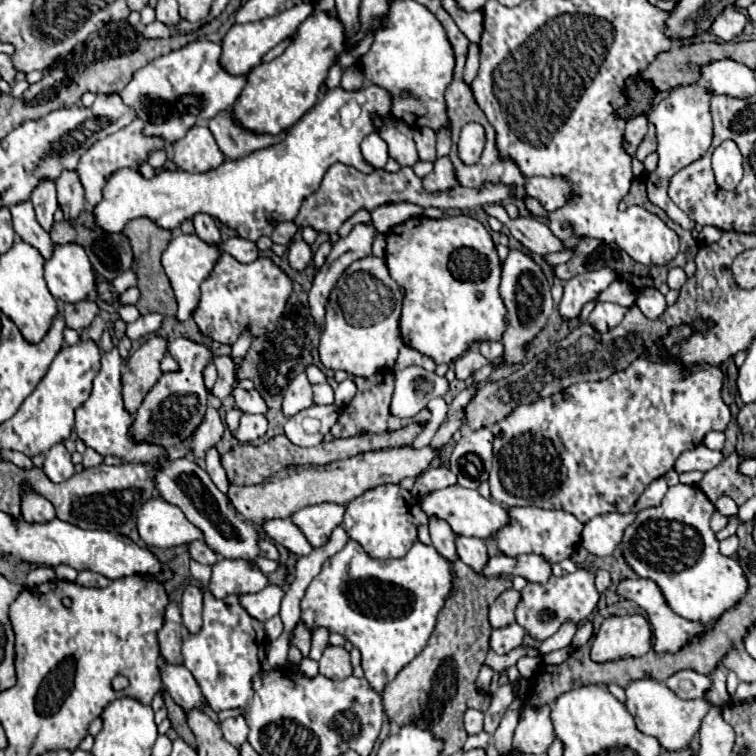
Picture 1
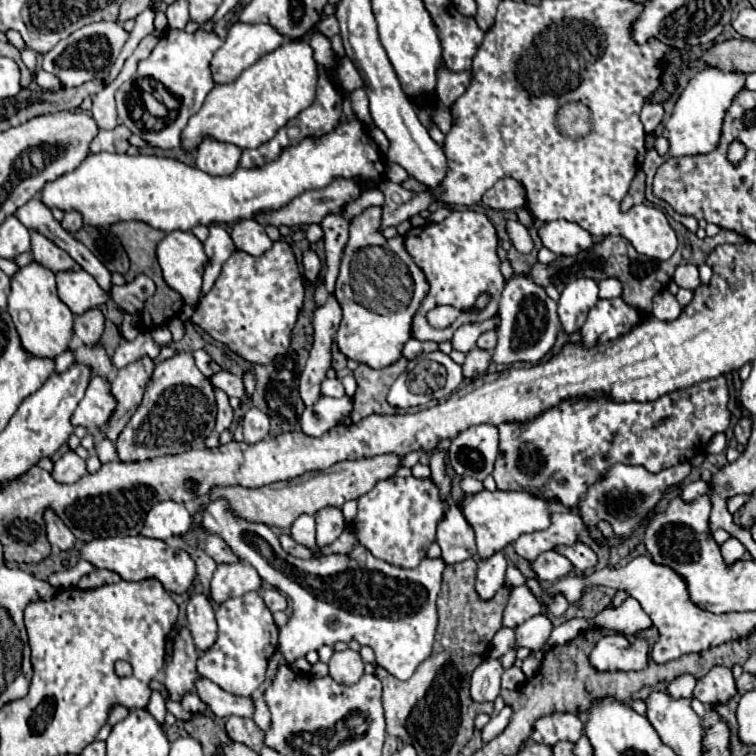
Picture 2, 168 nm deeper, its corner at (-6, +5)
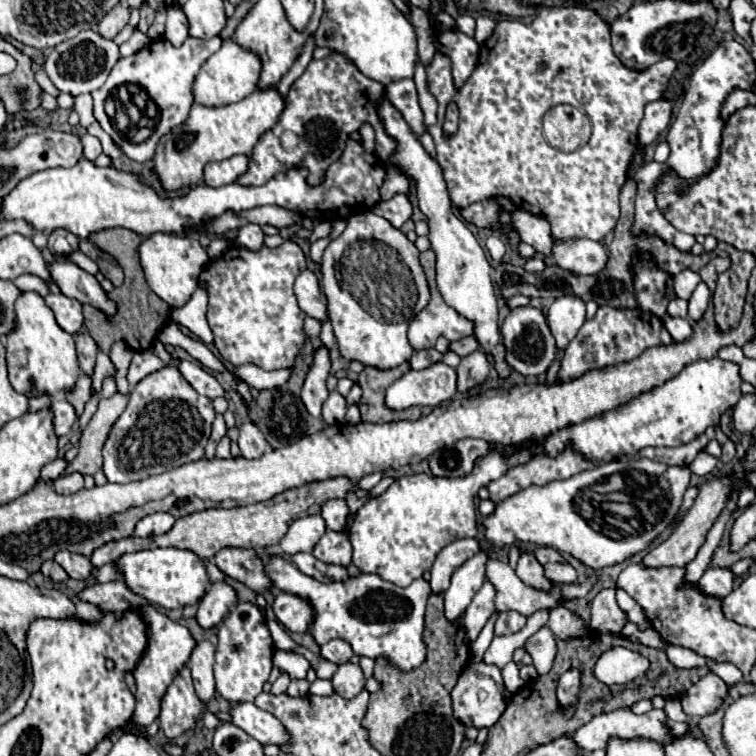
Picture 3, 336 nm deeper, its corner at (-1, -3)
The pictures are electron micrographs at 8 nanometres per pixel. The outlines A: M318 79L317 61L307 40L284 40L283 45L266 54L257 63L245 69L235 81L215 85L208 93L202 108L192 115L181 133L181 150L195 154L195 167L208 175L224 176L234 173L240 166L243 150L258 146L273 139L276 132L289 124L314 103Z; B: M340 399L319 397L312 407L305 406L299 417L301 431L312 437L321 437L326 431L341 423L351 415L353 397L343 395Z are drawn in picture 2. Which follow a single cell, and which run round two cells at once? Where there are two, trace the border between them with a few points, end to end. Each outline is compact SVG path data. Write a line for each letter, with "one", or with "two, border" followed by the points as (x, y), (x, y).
A: two, border (243, 149), (235, 144), (222, 142), (207, 136), (194, 150), (195, 153)
B: one

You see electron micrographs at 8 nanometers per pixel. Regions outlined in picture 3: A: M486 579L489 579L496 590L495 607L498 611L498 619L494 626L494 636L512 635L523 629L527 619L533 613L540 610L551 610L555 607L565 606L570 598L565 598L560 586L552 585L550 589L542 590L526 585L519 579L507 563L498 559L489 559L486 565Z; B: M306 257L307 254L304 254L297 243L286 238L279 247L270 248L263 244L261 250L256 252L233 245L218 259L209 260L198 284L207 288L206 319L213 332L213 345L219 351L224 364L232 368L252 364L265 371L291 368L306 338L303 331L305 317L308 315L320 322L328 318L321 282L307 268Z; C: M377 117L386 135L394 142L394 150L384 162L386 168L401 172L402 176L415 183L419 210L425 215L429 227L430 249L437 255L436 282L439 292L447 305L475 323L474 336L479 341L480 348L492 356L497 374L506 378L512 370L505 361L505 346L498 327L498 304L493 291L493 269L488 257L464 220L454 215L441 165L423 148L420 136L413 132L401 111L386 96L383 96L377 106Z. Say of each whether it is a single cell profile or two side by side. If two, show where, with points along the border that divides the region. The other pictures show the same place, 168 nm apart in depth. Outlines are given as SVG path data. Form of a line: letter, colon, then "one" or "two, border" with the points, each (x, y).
A: two, border (498, 612), (509, 609), (517, 610), (527, 617)
B: two, border (306, 268), (303, 268), (295, 277), (293, 292), (298, 305), (307, 314)
C: one

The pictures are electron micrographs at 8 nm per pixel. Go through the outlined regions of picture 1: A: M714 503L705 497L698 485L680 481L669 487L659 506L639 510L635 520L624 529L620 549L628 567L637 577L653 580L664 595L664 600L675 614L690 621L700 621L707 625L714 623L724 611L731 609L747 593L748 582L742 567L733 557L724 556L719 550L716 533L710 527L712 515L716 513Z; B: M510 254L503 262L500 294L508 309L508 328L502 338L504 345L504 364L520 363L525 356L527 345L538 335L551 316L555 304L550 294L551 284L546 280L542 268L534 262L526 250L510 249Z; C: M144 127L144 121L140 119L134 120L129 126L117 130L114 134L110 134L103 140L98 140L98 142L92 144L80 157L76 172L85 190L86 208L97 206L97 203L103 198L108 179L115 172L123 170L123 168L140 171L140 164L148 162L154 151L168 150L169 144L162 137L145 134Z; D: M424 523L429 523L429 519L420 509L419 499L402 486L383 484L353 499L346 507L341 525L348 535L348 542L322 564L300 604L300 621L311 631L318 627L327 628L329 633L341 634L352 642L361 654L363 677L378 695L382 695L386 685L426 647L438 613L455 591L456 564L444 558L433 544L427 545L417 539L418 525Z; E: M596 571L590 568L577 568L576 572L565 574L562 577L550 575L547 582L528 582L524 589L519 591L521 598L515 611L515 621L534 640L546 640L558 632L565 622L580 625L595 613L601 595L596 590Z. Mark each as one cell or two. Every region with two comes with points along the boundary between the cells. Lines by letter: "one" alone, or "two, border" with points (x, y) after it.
A: one
B: one
C: one
D: two, border (349, 539), (354, 539), (372, 556), (379, 558), (402, 556), (417, 539)
E: one

